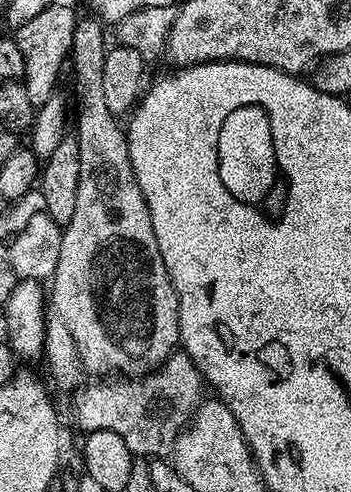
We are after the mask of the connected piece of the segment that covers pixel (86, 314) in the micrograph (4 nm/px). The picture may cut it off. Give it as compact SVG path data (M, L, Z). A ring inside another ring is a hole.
M97 17L79 18L76 25L76 33L72 35L72 45L70 46L69 62L74 63L74 79L78 85L80 97L78 99L82 108L78 111L78 132L76 138L80 145L80 189L76 189L76 213L72 213L72 221L62 232L62 240L60 241L60 261L56 265L56 273L52 280L52 286L49 288L48 295L52 300L55 310L60 312L64 317L68 330L71 331L72 337L76 340L76 349L78 356L82 358L82 366L87 372L91 371L94 377L137 377L147 375L149 371L155 371L163 361L174 354L179 346L178 337L178 294L174 291L172 281L166 272L164 261L160 257L160 245L156 245L156 233L152 225L152 217L148 205L144 201L144 193L140 189L140 185L134 176L132 169L132 161L130 160L130 146L126 140L126 131L120 124L119 116L112 114L108 109L108 105L104 105L104 85L102 84L102 74L104 73L104 61L108 50L108 42L106 43L106 31L101 19Z

